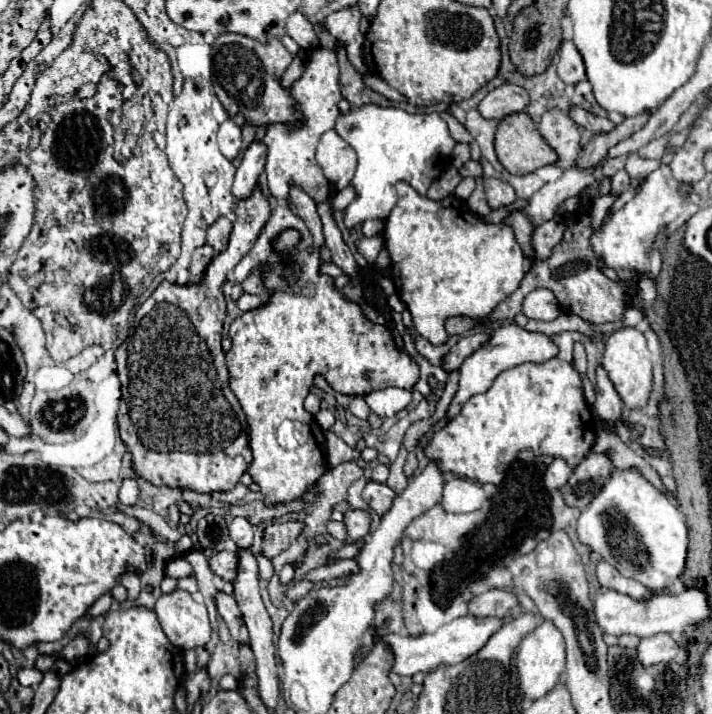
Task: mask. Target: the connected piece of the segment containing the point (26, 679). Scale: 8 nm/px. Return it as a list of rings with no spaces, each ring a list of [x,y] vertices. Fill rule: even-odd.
[[[21,668],[17,672],[17,679],[19,683],[26,687],[39,683],[42,678],[42,672],[36,670],[36,668]]]

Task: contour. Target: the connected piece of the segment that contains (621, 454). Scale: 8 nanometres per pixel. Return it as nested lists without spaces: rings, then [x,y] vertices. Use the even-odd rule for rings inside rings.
[[[598,422],[598,434],[596,434],[594,452],[606,454],[612,460],[614,468],[618,468],[618,470],[626,470],[626,466],[638,466],[642,470],[642,474],[646,474],[646,478],[650,478],[650,482],[654,482],[654,486],[658,486],[658,490],[662,490],[670,500],[676,502],[676,494],[670,492],[662,484],[662,478],[656,474],[656,470],[644,458],[640,458],[632,448],[628,448],[618,436],[610,434],[610,430],[606,430],[602,426],[602,422]]]

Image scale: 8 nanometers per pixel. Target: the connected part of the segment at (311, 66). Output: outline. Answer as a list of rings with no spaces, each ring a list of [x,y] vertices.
[[[314,48],[310,52],[310,60],[306,66],[306,72],[302,74],[300,80],[296,80],[290,88],[292,96],[296,98],[296,108],[304,116],[304,124],[296,130],[288,130],[286,126],[270,126],[266,130],[266,136],[262,142],[268,148],[266,156],[266,174],[268,174],[268,188],[270,196],[278,200],[290,200],[290,186],[302,188],[316,204],[328,202],[330,198],[330,182],[322,174],[320,166],[316,164],[316,144],[320,136],[326,130],[332,130],[340,112],[338,112],[338,102],[342,100],[340,94],[340,84],[338,84],[338,60],[336,54],[328,48]]]

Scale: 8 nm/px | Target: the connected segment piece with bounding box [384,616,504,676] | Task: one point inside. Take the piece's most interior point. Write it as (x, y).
(463, 637)

